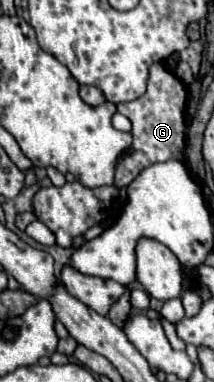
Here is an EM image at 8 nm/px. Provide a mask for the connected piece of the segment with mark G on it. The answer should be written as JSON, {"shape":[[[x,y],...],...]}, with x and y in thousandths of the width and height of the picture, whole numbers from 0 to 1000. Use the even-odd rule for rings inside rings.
{"shape":[[[710,168],[701,173],[701,199],[692,199],[692,236],[673,251],[636,257],[626,267],[570,267],[551,272],[551,293],[579,298],[617,319],[617,398],[570,414],[537,437],[533,482],[551,492],[598,487],[673,440],[729,429],[729,424],[776,424],[804,414],[850,414],[860,398],[860,267],[869,267],[869,225],[850,209],[804,199],[794,188],[766,183],[757,168]]]}

